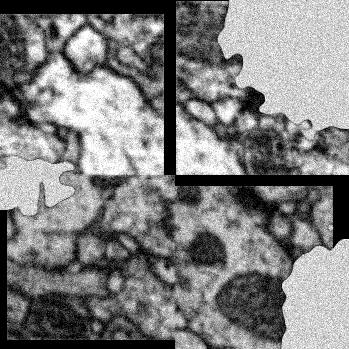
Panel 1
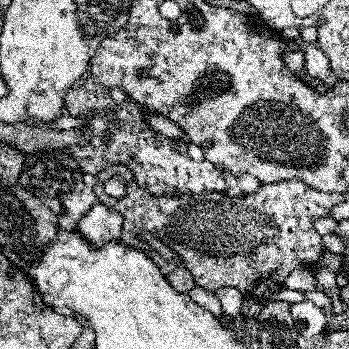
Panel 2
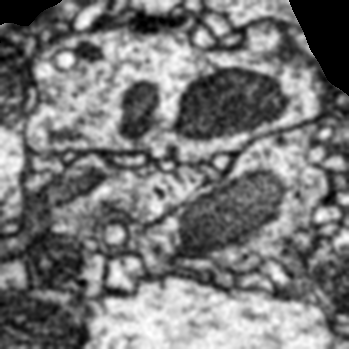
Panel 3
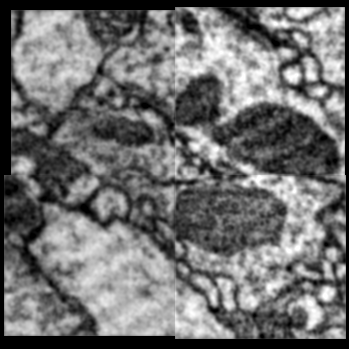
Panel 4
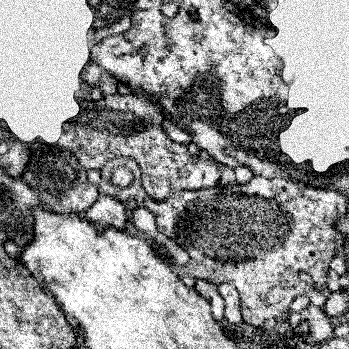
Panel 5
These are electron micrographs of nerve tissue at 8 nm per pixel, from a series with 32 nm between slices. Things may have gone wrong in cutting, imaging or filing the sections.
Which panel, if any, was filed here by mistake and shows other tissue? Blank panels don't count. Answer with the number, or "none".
none

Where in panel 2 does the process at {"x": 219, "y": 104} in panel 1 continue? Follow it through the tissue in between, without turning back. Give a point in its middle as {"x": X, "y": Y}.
{"x": 232, "y": 302}

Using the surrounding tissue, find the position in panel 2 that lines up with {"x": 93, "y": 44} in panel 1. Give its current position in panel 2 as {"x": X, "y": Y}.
{"x": 105, "y": 225}

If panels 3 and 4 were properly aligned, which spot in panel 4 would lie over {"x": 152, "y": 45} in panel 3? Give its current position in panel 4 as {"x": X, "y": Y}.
{"x": 245, "y": 51}

